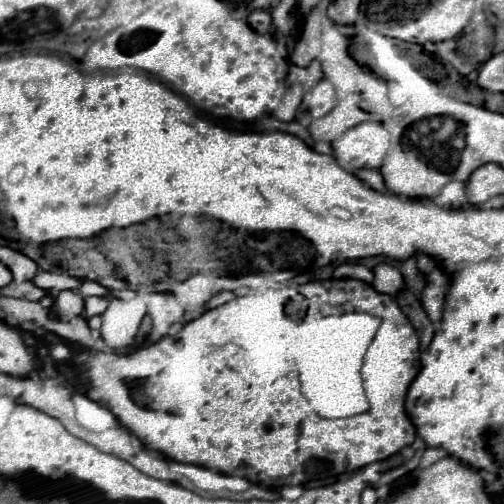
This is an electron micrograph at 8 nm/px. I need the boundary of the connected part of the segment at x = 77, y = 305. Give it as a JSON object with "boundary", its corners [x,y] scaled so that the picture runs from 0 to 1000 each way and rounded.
{"boundary":[[[125,575],[109,595],[109,611],[129,627],[149,627],[169,619],[169,591],[145,575]]]}

